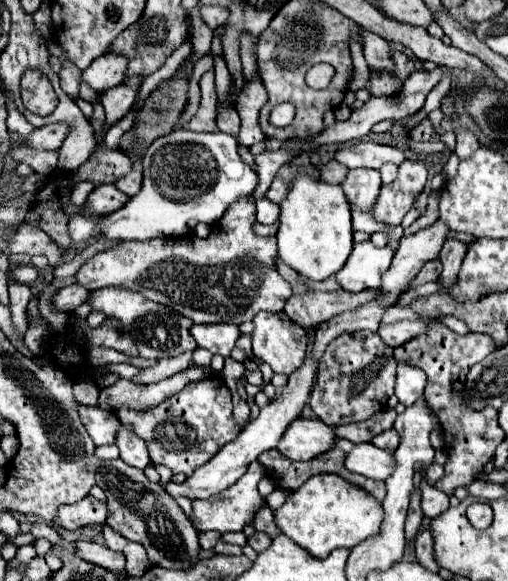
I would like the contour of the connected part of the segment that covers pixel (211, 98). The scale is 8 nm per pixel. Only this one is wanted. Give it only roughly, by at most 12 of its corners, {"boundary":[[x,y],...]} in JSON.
{"boundary":[[214,68],[202,76],[202,102],[186,128],[216,130]]}

